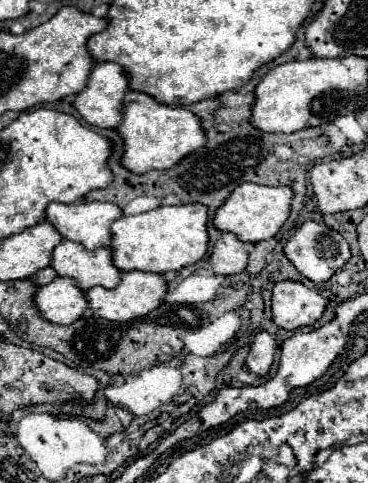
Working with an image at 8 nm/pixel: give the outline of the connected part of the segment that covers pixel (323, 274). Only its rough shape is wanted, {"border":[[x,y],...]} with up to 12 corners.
{"border":[[305,222],[283,252],[297,272],[327,282],[351,258],[347,240]]}

